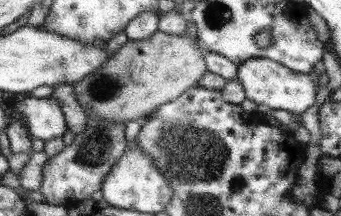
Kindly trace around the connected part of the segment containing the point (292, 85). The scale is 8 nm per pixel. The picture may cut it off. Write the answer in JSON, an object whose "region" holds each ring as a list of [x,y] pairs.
{"region":[[[249,58],[237,66],[236,79],[243,88],[244,97],[257,105],[263,104],[271,109],[302,114],[315,102],[319,87],[311,74],[295,73],[280,63],[267,58]]]}

